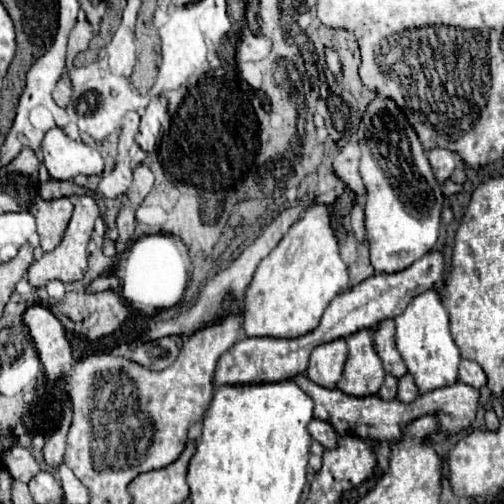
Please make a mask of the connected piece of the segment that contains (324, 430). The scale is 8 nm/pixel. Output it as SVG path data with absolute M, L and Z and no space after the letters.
M313 419L309 431L311 431L311 437L313 437L315 441L319 441L325 449L333 449L333 447L337 447L337 439L339 439L339 435L337 435L337 431L333 429L331 423L321 421L321 419Z

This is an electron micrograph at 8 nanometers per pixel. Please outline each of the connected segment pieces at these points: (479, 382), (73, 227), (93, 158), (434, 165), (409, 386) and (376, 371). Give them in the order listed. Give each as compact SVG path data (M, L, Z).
M463 359L459 365L459 381L465 385L471 385L475 389L487 385L487 377L485 377L483 369L475 361L467 361L467 359Z
M89 195L75 197L73 201L75 201L75 211L73 211L73 217L69 221L69 227L65 231L63 241L51 253L45 253L39 261L35 261L27 271L27 279L33 287L43 287L55 279L59 279L63 283L73 283L73 281L83 279L83 275L87 271L87 257L89 257L87 243L91 241L93 225L95 225L95 219L99 217L99 207L93 201L93 197L89 197Z
M53 127L47 131L43 145L43 163L53 179L67 181L75 179L75 175L101 175L103 173L103 157L95 147L85 145L83 141L69 139L63 129Z
M437 147L437 149L429 151L429 165L431 165L431 169L433 169L433 173L435 173L435 177L441 185L451 177L451 173L455 169L455 163L457 163L455 153L451 153L447 149Z
M403 375L403 379L399 379L399 385L397 385L397 399L403 401L403 403L411 403L417 399L417 387L411 379L411 375Z
M363 329L347 337L349 357L345 363L343 377L337 385L347 395L355 397L375 395L383 385L385 371L381 357L377 355L373 345L373 333L375 329Z

